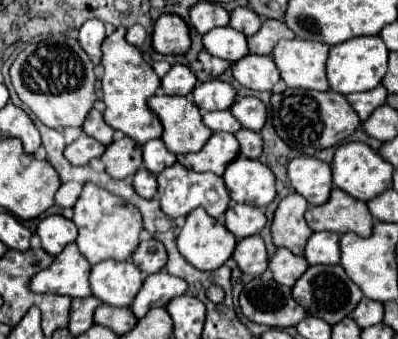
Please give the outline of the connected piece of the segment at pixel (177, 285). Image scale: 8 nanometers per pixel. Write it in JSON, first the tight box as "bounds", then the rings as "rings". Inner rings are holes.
{"bounds":[130,272,188,318],"rings":[[[156,272],[156,274],[150,274],[140,292],[136,294],[130,310],[136,314],[136,318],[142,318],[148,310],[156,308],[156,306],[166,306],[172,298],[176,296],[182,296],[186,292],[188,284],[182,280],[182,278],[176,278],[168,272]]]}

